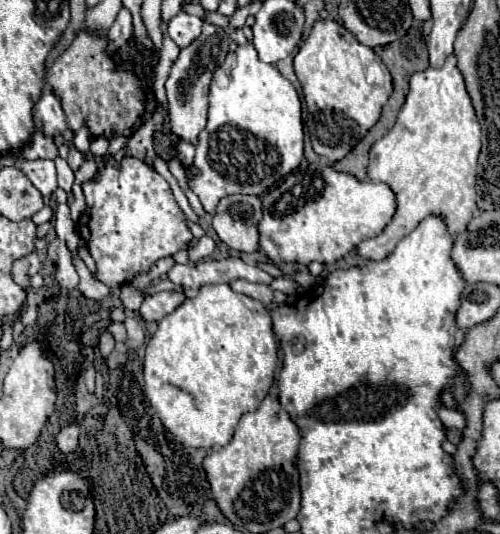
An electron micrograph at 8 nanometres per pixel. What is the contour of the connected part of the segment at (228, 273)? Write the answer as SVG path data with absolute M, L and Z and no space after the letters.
M228 257L222 261L200 261L198 265L174 265L168 271L168 279L176 285L200 289L208 283L230 283L234 279L246 279L250 283L270 285L274 277L254 265L246 265L240 257Z

